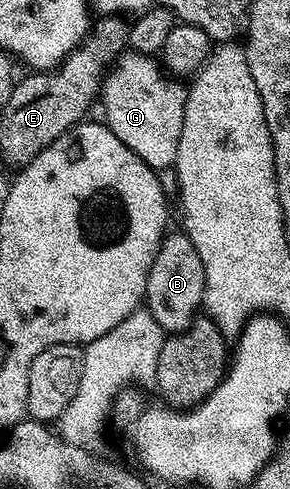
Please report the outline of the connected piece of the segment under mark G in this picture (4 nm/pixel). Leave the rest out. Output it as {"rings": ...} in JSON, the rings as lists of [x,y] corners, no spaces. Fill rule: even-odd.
{"rings":[[[136,51],[122,52],[114,60],[101,82],[99,105],[105,108],[103,124],[113,132],[115,139],[119,139],[119,143],[131,147],[131,151],[135,151],[135,155],[139,155],[143,163],[147,163],[152,169],[164,171],[168,165],[170,168],[177,164],[179,135],[183,135],[186,92],[186,86],[180,80],[171,79],[170,74],[166,72],[156,56]]]}

